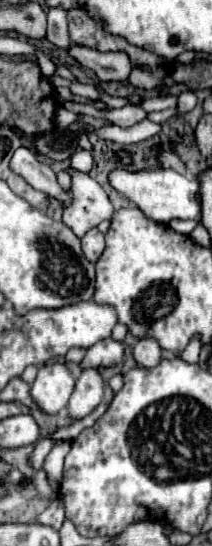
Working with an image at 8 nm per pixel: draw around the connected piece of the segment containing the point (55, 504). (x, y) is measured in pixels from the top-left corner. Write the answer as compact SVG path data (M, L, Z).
M58 498L52 500L50 506L36 518L36 522L46 524L46 526L52 526L52 528L56 528L56 530L60 530L60 526L62 526L64 520L66 520L66 516L64 516L64 508L62 508L62 502L60 502Z

